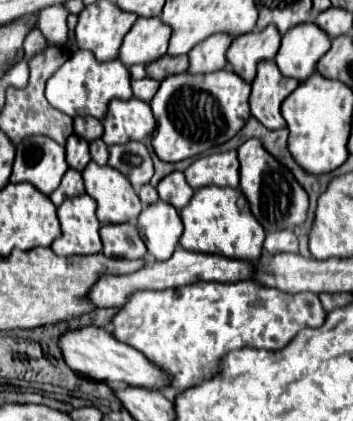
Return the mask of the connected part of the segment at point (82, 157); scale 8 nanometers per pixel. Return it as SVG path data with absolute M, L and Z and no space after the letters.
M70 135L66 141L66 163L68 167L82 171L84 165L88 165L90 161L90 153L88 153L88 143L80 141L80 137Z

